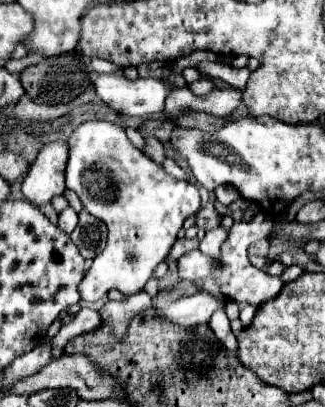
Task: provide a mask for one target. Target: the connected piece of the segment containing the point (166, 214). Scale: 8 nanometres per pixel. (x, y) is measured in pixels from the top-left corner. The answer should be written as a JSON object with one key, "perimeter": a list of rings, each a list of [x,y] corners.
{"perimeter":[[[87,120],[71,134],[67,160],[67,188],[77,192],[89,214],[101,218],[109,230],[105,250],[93,260],[91,268],[79,284],[79,294],[85,302],[95,302],[103,298],[111,288],[117,288],[125,296],[141,292],[145,282],[153,276],[155,266],[167,258],[185,218],[197,214],[197,210],[201,208],[201,198],[195,184],[169,176],[161,166],[157,166],[129,142],[125,130],[119,124],[107,120]]]}

